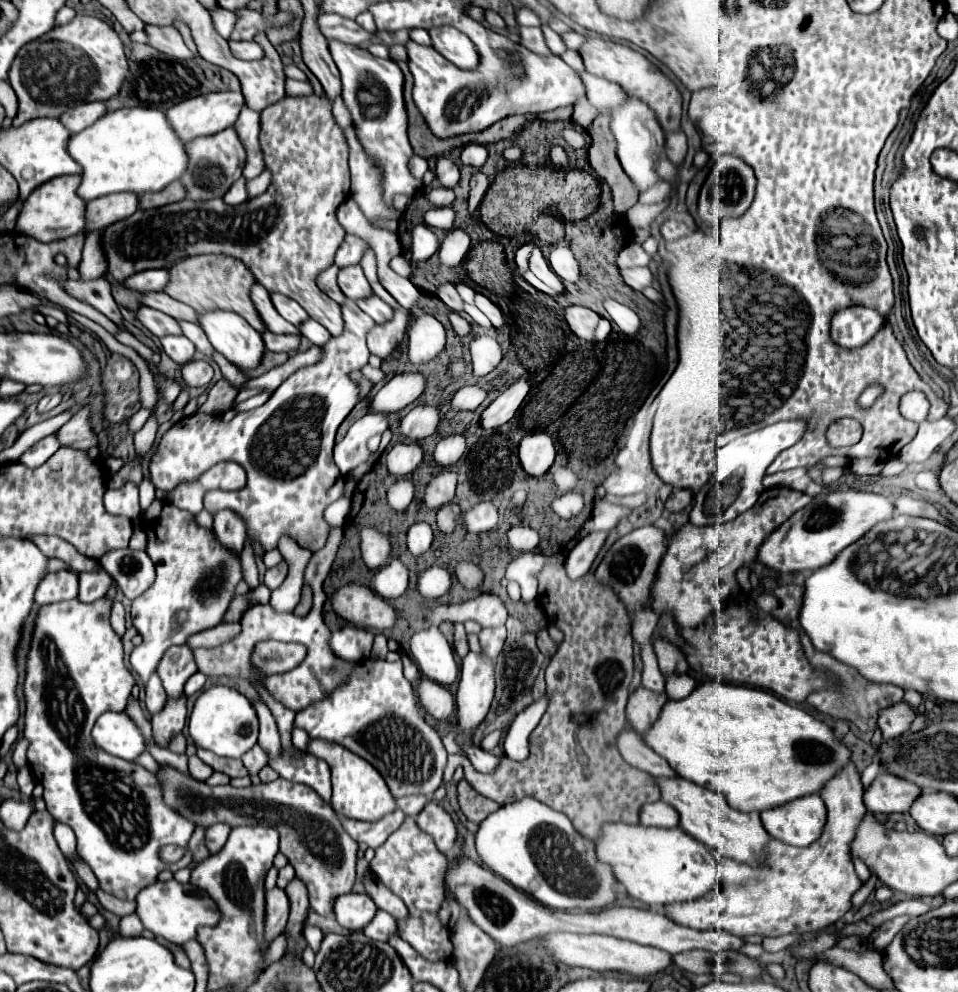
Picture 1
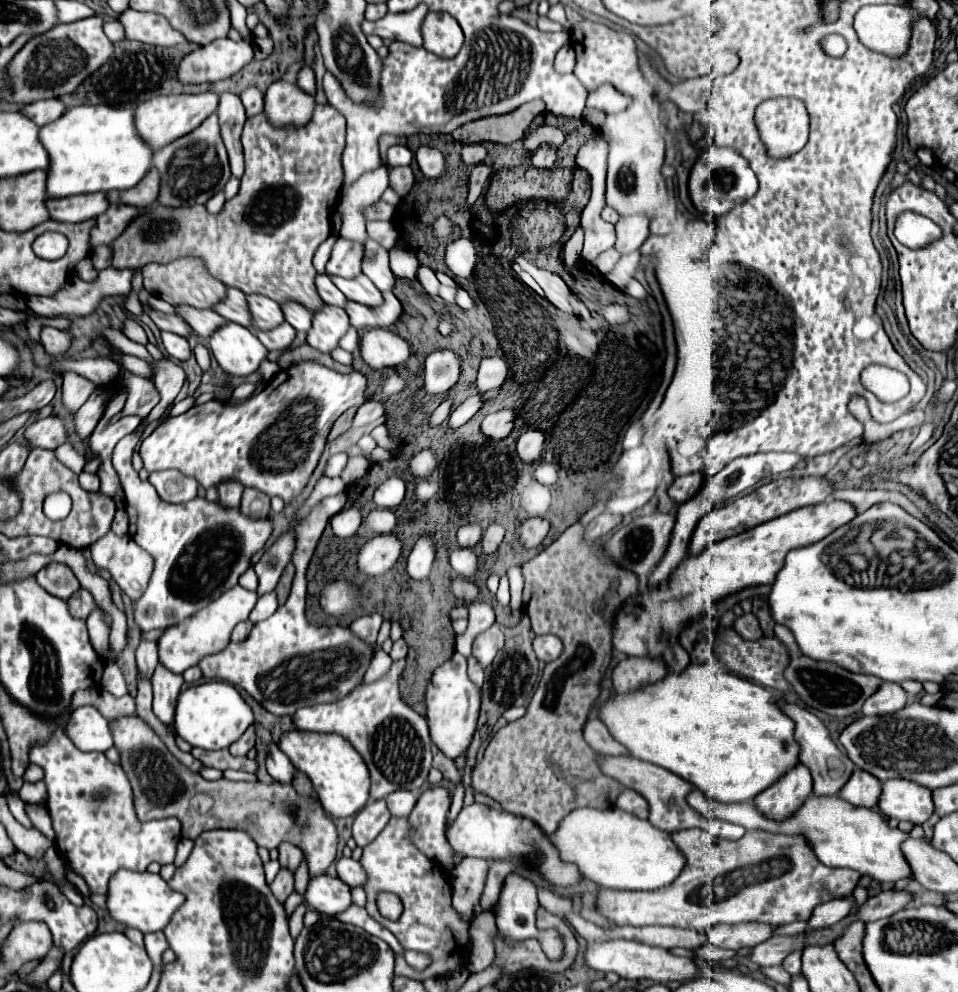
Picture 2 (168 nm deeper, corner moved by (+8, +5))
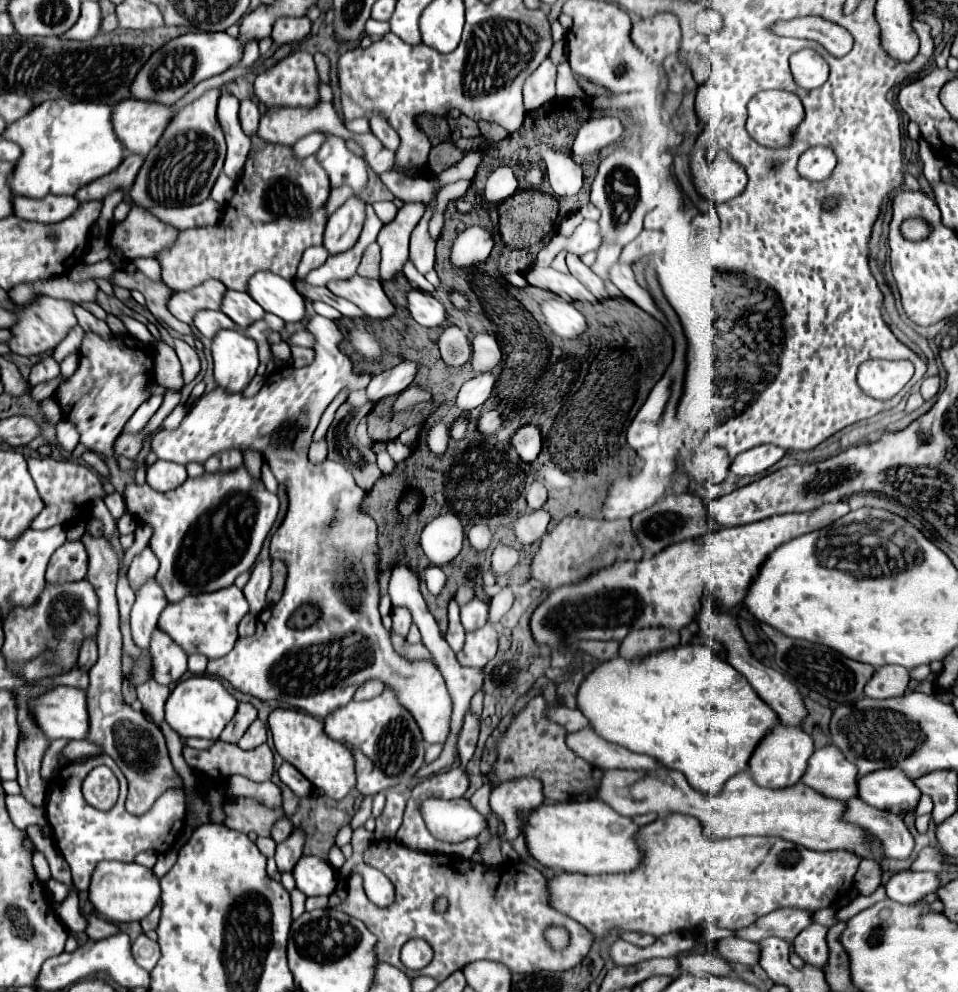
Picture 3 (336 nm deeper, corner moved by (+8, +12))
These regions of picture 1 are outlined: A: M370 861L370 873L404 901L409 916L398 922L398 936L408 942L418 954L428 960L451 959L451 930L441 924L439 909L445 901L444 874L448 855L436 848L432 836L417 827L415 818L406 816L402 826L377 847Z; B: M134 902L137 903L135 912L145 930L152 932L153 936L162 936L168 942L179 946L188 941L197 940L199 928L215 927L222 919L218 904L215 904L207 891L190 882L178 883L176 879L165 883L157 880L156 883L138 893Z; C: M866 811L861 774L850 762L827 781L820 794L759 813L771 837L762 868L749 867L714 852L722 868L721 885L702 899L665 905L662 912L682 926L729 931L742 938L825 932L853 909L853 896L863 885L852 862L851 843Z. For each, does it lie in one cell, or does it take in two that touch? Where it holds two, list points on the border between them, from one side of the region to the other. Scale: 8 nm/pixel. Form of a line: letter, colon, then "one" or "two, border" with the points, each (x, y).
A: one
B: one
C: two, border (820, 794), (826, 808), (826, 821), (816, 839), (805, 846), (771, 839)

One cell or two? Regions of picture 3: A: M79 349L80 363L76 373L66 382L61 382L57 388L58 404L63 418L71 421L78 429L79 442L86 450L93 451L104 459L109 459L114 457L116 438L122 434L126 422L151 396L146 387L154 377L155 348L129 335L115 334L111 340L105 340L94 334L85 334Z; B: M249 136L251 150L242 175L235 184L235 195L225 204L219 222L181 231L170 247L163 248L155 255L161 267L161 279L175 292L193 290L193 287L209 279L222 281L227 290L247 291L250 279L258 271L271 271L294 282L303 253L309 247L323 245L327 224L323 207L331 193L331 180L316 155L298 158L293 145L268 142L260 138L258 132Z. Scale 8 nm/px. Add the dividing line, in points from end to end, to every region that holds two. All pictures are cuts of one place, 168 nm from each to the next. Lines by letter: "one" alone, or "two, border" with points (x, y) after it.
A: one
B: one

